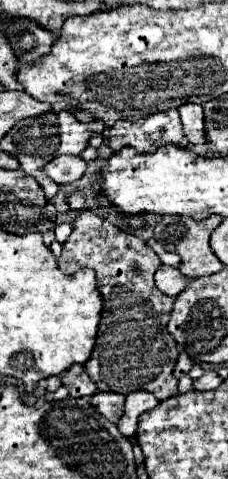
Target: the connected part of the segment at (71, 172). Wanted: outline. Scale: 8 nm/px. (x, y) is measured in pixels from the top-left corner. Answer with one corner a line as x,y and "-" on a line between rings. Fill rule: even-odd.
56,156
42,168
56,184
68,184
78,180
84,170
86,162
80,156

